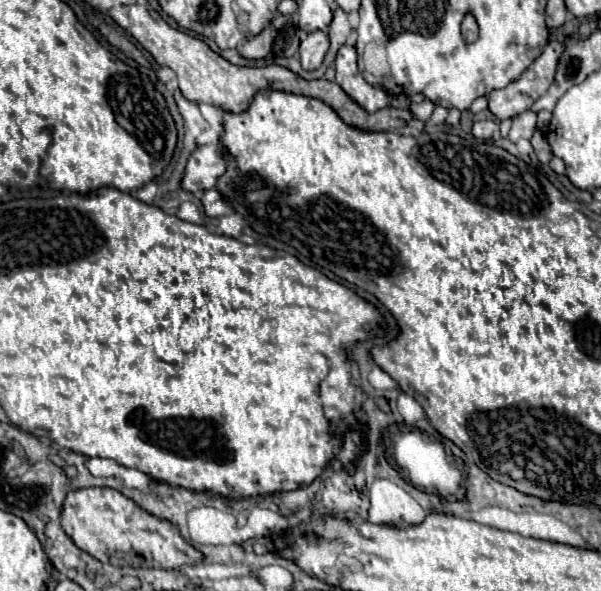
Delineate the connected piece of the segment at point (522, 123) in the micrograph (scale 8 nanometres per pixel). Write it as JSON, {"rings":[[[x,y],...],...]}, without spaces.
{"rings":[[[526,110],[518,116],[512,118],[512,128],[510,128],[510,134],[508,134],[508,140],[510,142],[516,142],[520,138],[532,138],[536,130],[536,114],[532,110]]]}

